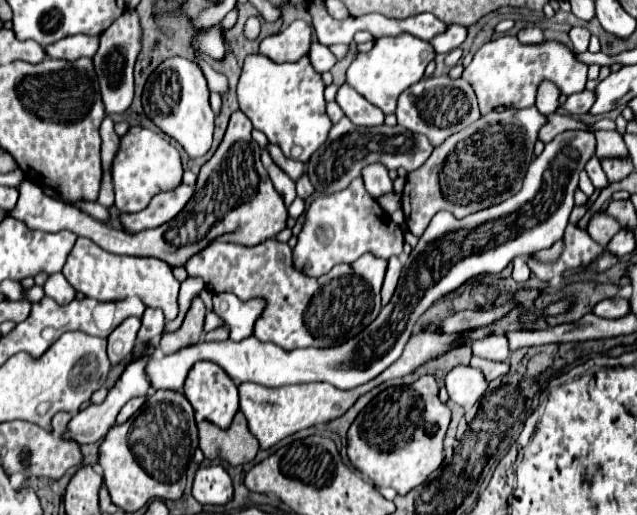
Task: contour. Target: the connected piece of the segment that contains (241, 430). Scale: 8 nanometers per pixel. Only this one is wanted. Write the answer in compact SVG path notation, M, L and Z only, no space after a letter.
M237 411L229 429L215 427L215 423L201 421L199 429L199 447L207 459L223 459L231 465L243 465L253 461L259 451L255 435L247 429L245 415Z

